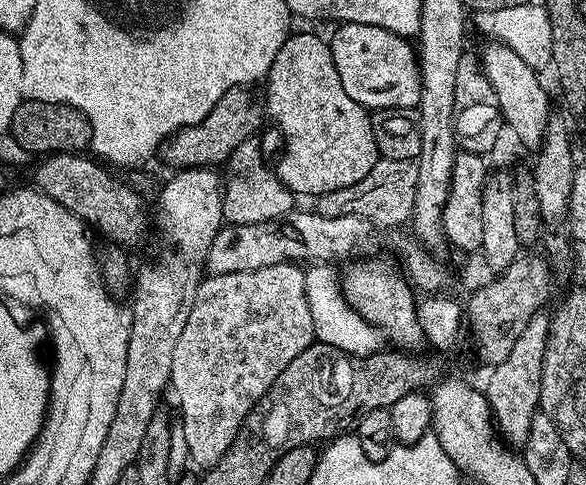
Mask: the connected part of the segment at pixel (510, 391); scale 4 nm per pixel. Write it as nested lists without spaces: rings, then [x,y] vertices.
[[[536,313],[523,326],[523,332],[517,337],[517,341],[513,341],[513,349],[509,349],[509,357],[505,357],[505,361],[501,361],[496,367],[490,368],[491,376],[487,379],[487,387],[485,386],[487,405],[491,408],[491,417],[498,434],[504,440],[507,438],[508,444],[522,445],[526,441],[532,418],[540,410],[539,381],[547,348],[548,330],[548,316]]]

